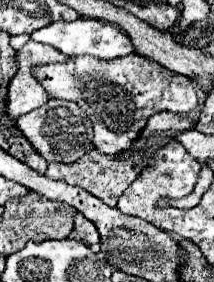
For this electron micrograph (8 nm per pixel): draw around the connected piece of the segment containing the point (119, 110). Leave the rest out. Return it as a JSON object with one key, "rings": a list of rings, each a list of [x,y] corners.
{"rings":[[[139,54],[113,60],[73,56],[67,62],[33,66],[31,74],[51,98],[75,102],[85,110],[93,122],[93,146],[99,154],[113,156],[125,152],[145,128],[147,120],[157,112],[167,110],[187,114],[197,106],[197,94],[187,76],[179,76],[161,64],[155,64],[155,60],[147,60]]]}

